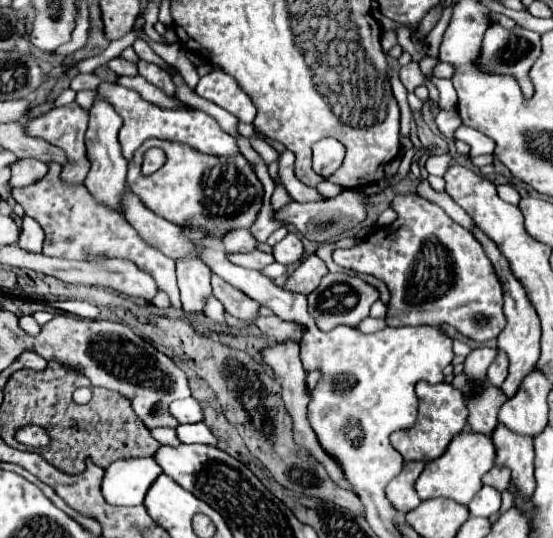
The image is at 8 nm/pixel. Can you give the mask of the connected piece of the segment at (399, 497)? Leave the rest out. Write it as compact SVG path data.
M408 461L408 463L404 463L400 475L396 475L396 479L392 483L388 483L388 487L386 487L388 501L402 515L420 505L420 499L418 499L418 495L414 491L414 481L424 471L424 465L426 465L424 461Z

